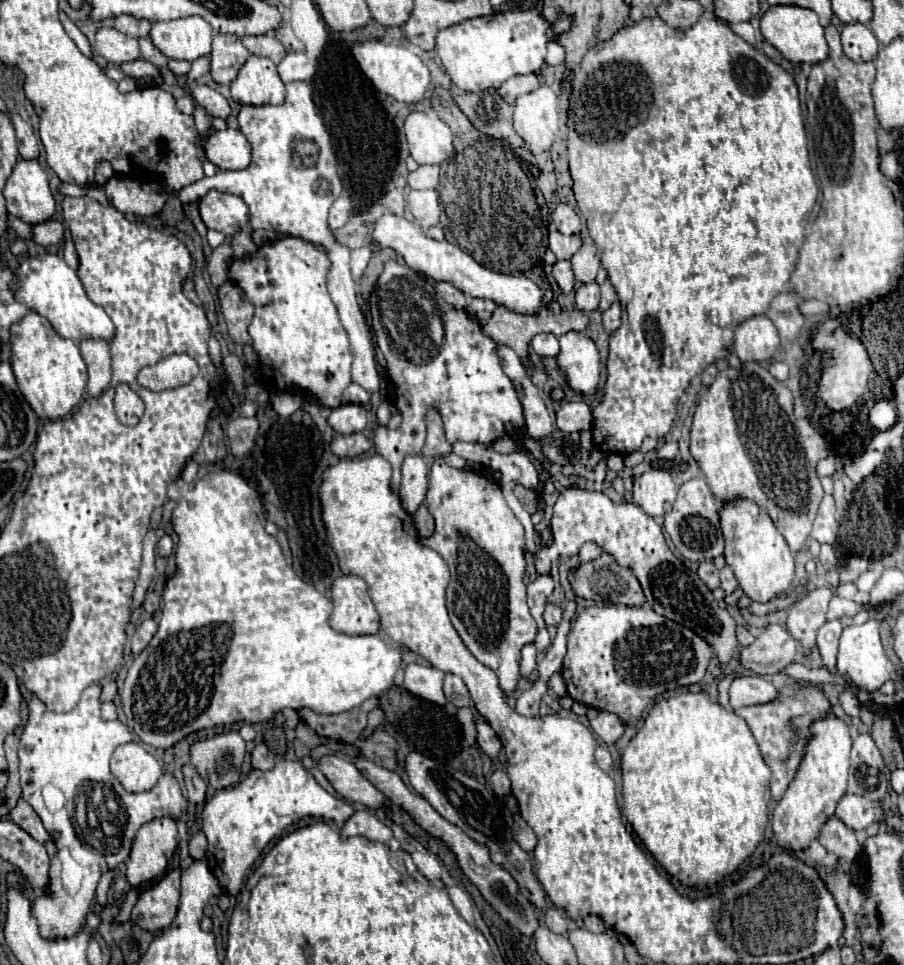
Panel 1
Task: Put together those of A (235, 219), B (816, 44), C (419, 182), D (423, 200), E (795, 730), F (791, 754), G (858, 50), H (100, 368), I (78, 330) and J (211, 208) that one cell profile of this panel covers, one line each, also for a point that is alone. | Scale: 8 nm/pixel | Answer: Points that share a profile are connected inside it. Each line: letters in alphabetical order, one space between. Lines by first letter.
A J
B
C
D
E F
G
H
I

